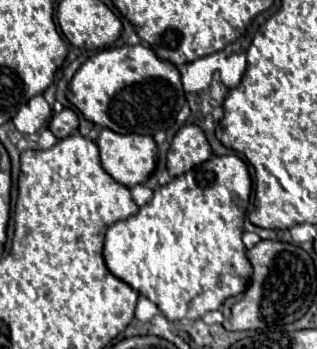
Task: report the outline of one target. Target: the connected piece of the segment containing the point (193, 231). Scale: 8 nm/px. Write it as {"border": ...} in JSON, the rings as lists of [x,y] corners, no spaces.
{"border":[[[213,155],[209,161],[201,163],[201,165],[195,167],[191,173],[193,173],[191,185],[189,185],[189,181],[185,179],[185,175],[175,177],[171,183],[159,187],[159,189],[155,191],[153,199],[151,199],[147,205],[143,205],[143,207],[139,209],[139,213],[135,213],[135,215],[123,219],[123,221],[113,223],[113,225],[107,229],[107,235],[105,235],[105,251],[103,251],[103,255],[105,255],[105,263],[107,263],[109,271],[111,271],[113,275],[117,275],[119,279],[123,279],[125,283],[129,283],[137,293],[141,293],[141,295],[145,295],[147,299],[151,299],[151,301],[163,311],[163,315],[165,315],[169,321],[201,319],[205,313],[219,309],[227,297],[235,297],[235,295],[243,293],[243,291],[247,289],[249,281],[251,281],[251,275],[253,275],[253,267],[251,267],[251,263],[247,261],[247,255],[245,255],[247,249],[245,249],[245,245],[243,245],[242,241],[245,211],[247,211],[247,207],[249,207],[249,193],[251,193],[251,177],[249,177],[249,169],[247,169],[245,161],[243,161],[239,155],[223,155],[223,157]]]}

